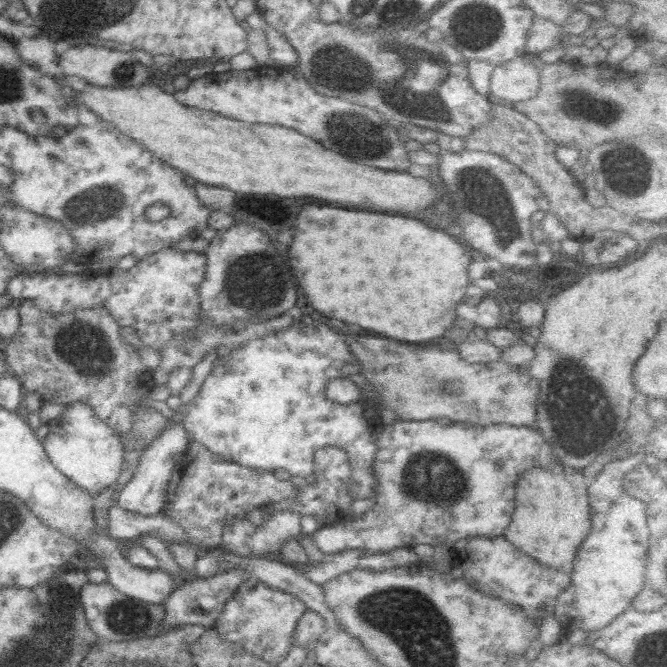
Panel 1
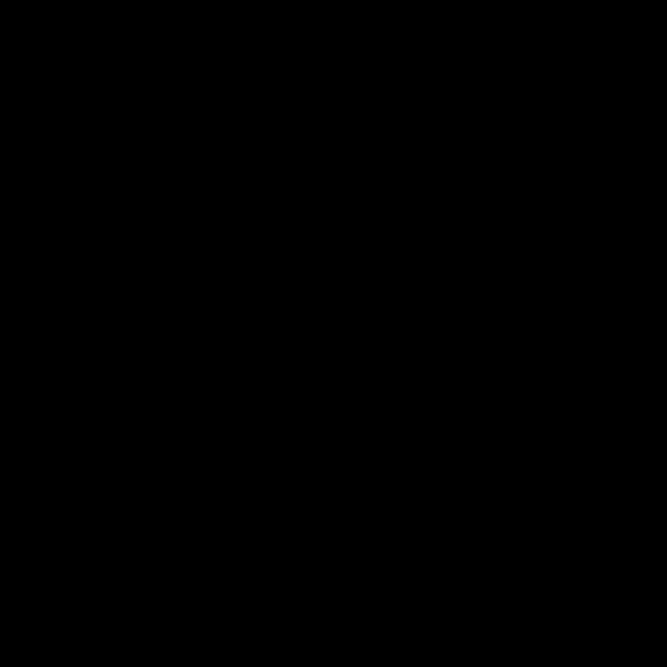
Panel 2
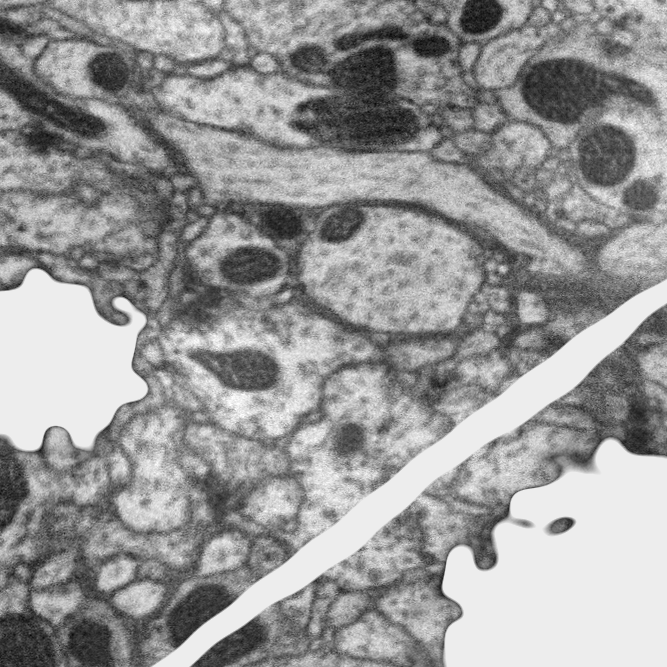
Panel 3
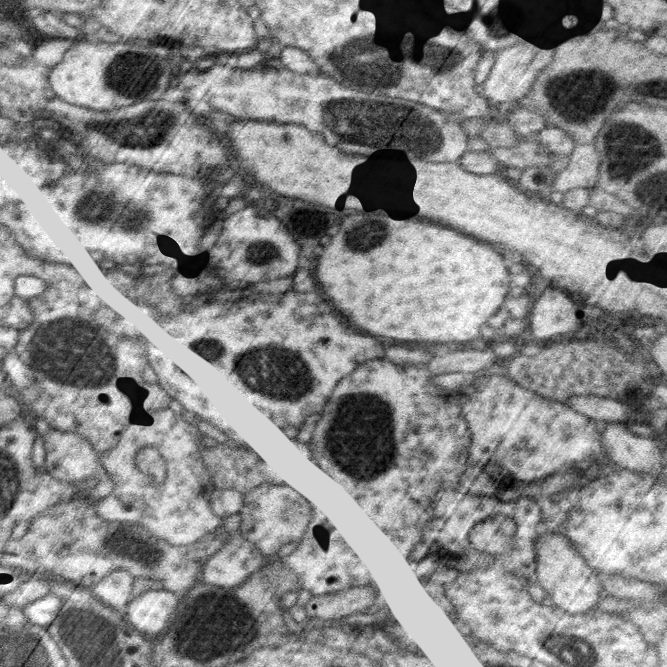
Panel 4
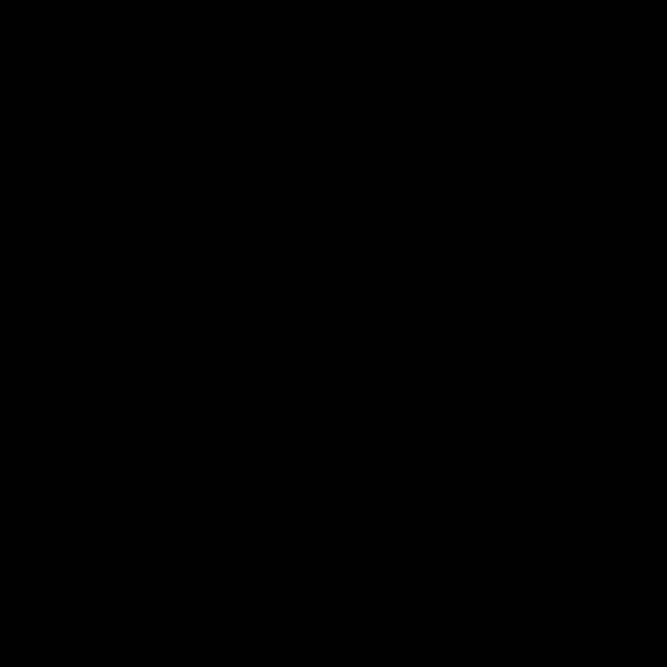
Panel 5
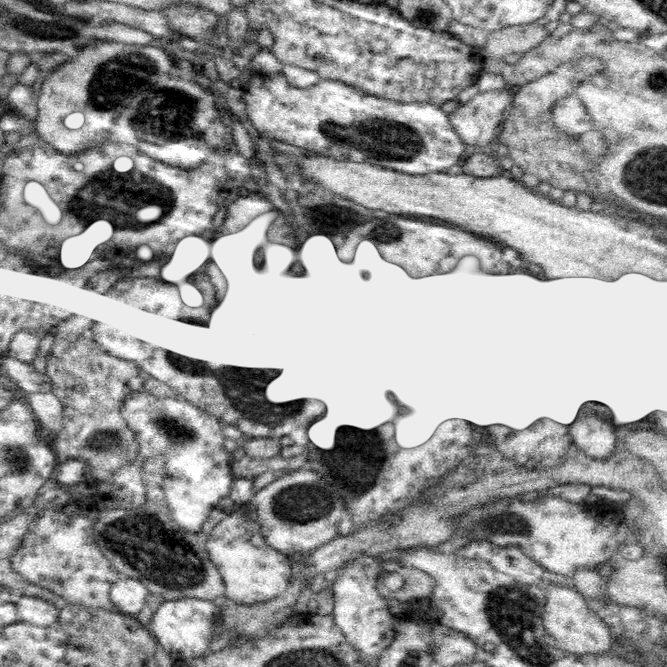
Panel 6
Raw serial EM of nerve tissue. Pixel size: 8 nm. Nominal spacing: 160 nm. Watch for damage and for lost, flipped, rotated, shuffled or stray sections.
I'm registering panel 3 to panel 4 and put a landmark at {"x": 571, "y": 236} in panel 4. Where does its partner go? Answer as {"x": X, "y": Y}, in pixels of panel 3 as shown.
{"x": 552, "y": 234}

